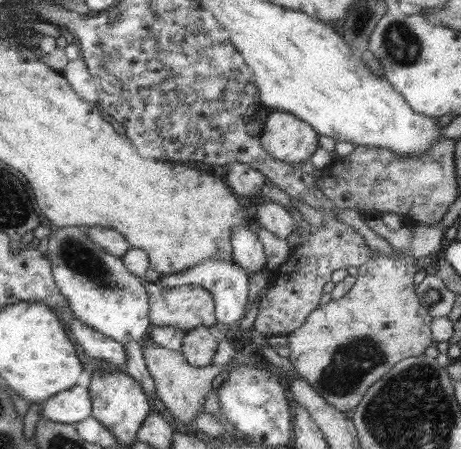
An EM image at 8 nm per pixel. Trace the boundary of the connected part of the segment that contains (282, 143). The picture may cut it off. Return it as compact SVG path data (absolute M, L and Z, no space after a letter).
M274 110L268 115L267 122L263 128L258 130L262 139L263 148L268 155L274 157L276 161L299 166L304 161L311 159L312 155L319 149L319 134L304 120L285 111Z

